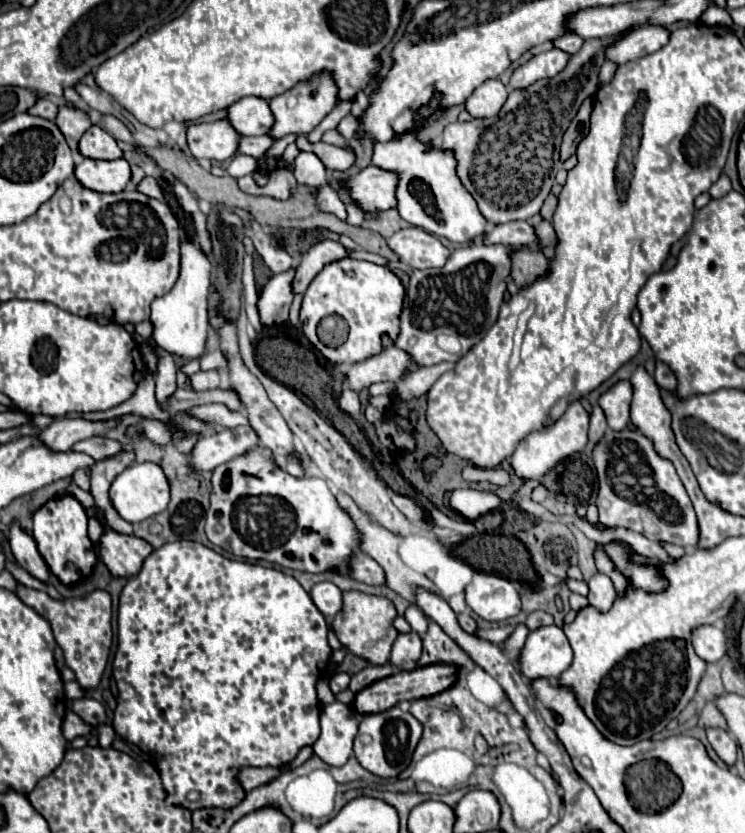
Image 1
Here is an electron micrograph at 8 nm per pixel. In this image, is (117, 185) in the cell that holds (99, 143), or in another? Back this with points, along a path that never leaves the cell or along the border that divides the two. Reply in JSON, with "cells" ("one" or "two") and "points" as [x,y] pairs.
{"cells":"two","points":[[85,157],[93,158],[94,160],[109,161],[117,160],[118,158],[123,158]]}

